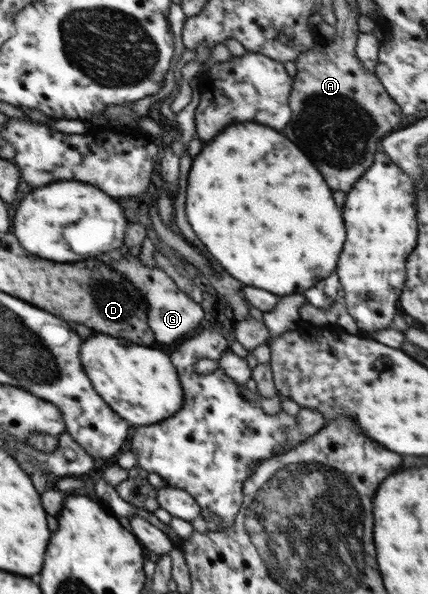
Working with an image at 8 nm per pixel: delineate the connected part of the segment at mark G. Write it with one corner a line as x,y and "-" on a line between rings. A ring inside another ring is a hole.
126,257
122,261
112,261
110,267
124,273
126,279
130,279
131,285
136,286
138,293
146,295
146,303
150,307
148,311
148,326
154,332
154,338
160,343
180,343
180,341
199,331
204,318
204,311
200,303
196,303
185,292
182,292
174,280
158,267
142,265
134,257

